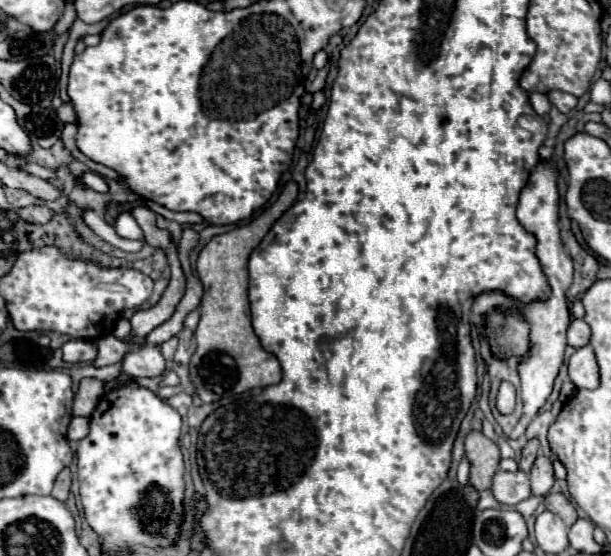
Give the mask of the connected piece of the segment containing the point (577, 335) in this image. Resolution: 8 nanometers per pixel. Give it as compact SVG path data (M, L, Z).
M573 319L569 323L569 329L567 329L567 343L575 349L583 347L589 343L589 337L591 337L591 329L589 325L583 321L583 319Z

